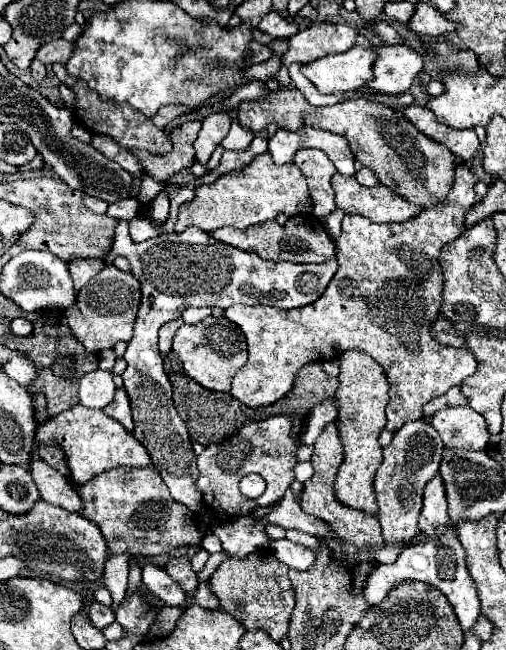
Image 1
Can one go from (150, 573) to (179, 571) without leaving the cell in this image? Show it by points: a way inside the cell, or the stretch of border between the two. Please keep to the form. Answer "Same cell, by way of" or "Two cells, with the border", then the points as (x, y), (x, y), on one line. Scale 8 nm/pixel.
Two cells, with the border (165, 569), (167, 574), (181, 586), (185, 591), (186, 597), (190, 600)

